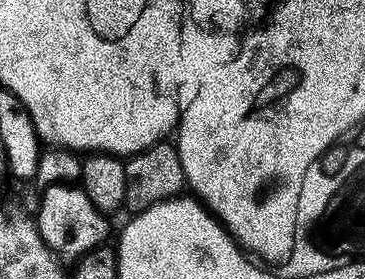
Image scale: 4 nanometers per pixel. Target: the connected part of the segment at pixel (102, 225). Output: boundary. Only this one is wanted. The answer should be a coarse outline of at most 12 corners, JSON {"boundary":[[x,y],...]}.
{"boundary":[[78,184],[41,191],[38,231],[59,259],[103,245],[107,215]]}

